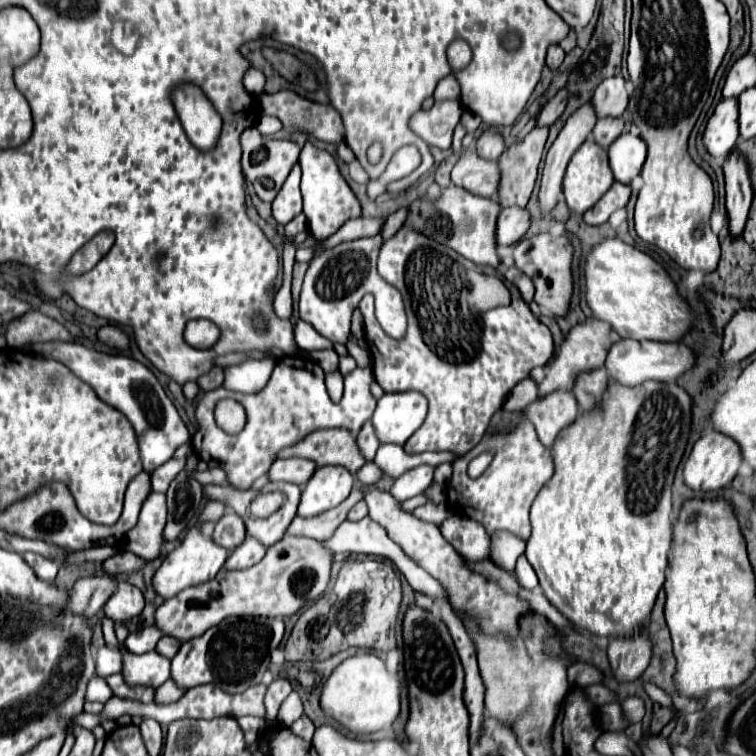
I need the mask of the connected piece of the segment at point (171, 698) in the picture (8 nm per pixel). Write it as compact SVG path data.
M168 680L156 688L156 702L158 704L172 704L172 702L178 702L184 694L186 694L184 688L178 688L176 682Z

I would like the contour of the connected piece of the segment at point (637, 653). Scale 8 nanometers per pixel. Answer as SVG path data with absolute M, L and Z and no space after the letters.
M648 634L634 638L614 638L608 646L608 662L612 676L618 682L634 682L642 676L650 662L650 640Z

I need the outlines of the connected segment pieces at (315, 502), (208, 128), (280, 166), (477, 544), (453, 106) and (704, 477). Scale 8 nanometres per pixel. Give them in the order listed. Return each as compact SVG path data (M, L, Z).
M324 466L314 472L302 490L298 516L318 516L340 502L344 502L352 490L354 476L342 466Z
M180 86L174 94L174 106L190 142L208 152L216 146L222 132L222 116L196 86Z
M256 128L244 130L240 136L240 144L242 144L242 172L244 172L246 180L252 182L260 200L272 202L276 198L278 190L282 188L288 172L298 162L300 146L292 140L264 140Z
M460 516L446 518L440 524L440 532L454 546L454 550L466 560L484 560L490 558L490 540L484 528L476 520Z
M440 100L434 102L430 110L420 110L410 118L410 128L424 140L428 146L450 148L452 132L462 116L460 100Z
M708 428L702 434L702 438L694 444L688 460L684 462L684 472L682 472L684 484L692 490L702 490L702 492L714 492L718 488L726 488L734 480L740 464L742 464L742 456L738 444L732 438Z

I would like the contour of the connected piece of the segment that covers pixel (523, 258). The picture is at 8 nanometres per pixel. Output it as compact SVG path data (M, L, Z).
M538 234L532 238L526 238L514 246L514 266L522 270L528 278L532 278L536 286L534 302L542 308L546 308L552 316L564 316L570 304L572 296L572 274L570 274L570 262L572 262L572 244L566 236L552 238L550 234Z

